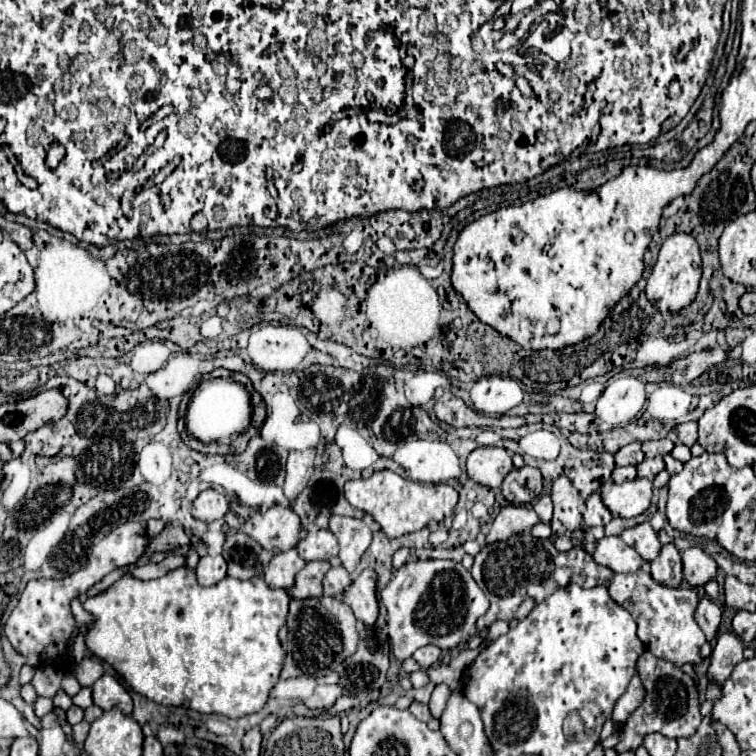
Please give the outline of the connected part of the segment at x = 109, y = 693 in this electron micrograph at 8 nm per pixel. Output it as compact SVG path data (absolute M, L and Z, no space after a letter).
M103 675L101 679L95 681L91 689L93 689L93 703L103 711L109 711L111 707L119 707L125 715L131 715L133 711L131 697L115 677Z

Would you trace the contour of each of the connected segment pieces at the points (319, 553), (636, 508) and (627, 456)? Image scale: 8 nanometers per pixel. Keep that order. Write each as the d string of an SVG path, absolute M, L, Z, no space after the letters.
M317 529L305 533L301 543L297 545L297 551L305 561L333 559L339 553L339 543L329 529Z
M633 479L625 483L603 483L601 499L613 515L619 517L637 517L649 509L653 485L649 479Z
M641 443L625 445L625 447L621 447L615 453L615 465L617 467L623 467L623 465L639 465L643 459L645 459L645 455L641 451Z

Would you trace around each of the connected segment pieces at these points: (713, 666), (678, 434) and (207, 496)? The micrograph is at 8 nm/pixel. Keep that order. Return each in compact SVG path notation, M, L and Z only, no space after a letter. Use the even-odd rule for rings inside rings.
M733 633L719 635L713 653L709 657L709 671L707 677L713 685L721 687L729 677L733 667L743 661L743 643Z
M689 421L689 423L681 423L675 429L671 429L671 433L667 435L675 445L687 445L691 447L697 441L697 421Z
M205 489L199 493L199 497L193 503L193 517L205 523L211 523L215 519L221 519L229 509L229 501L225 495L221 495L215 489Z

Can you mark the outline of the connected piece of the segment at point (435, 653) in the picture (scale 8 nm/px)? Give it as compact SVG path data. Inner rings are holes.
M425 645L413 653L413 659L419 663L421 669L429 669L431 665L439 663L439 657L441 657L441 649L433 645Z

